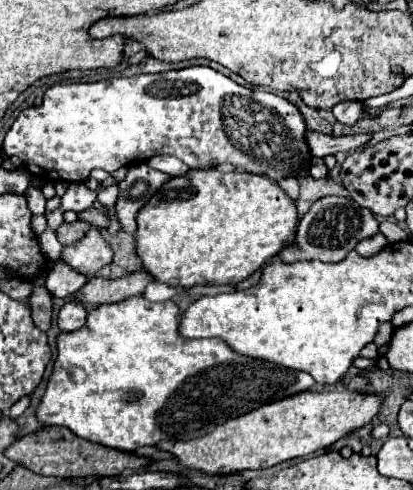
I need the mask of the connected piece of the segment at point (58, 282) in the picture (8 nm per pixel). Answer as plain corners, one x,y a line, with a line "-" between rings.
58,259
58,261
54,261
54,263
48,265
46,289
54,297
72,297
76,291
80,291
80,287
84,287
84,283
88,283
86,275
74,271
62,259

